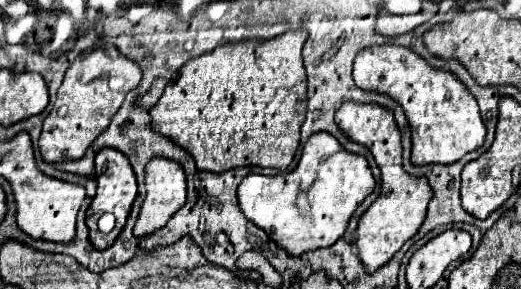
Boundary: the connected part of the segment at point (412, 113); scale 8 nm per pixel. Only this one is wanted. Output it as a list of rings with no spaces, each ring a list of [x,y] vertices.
[[[382,44],[382,46],[372,46],[372,48],[360,50],[360,54],[356,56],[356,62],[354,62],[354,82],[362,90],[388,94],[402,106],[402,110],[408,118],[410,130],[412,130],[412,164],[414,166],[452,164],[452,162],[458,162],[464,154],[474,152],[476,148],[480,148],[484,144],[486,128],[482,124],[476,100],[464,88],[464,84],[458,82],[458,78],[454,74],[428,66],[424,58],[420,58],[418,54],[414,54],[412,50],[408,50],[404,46]]]

